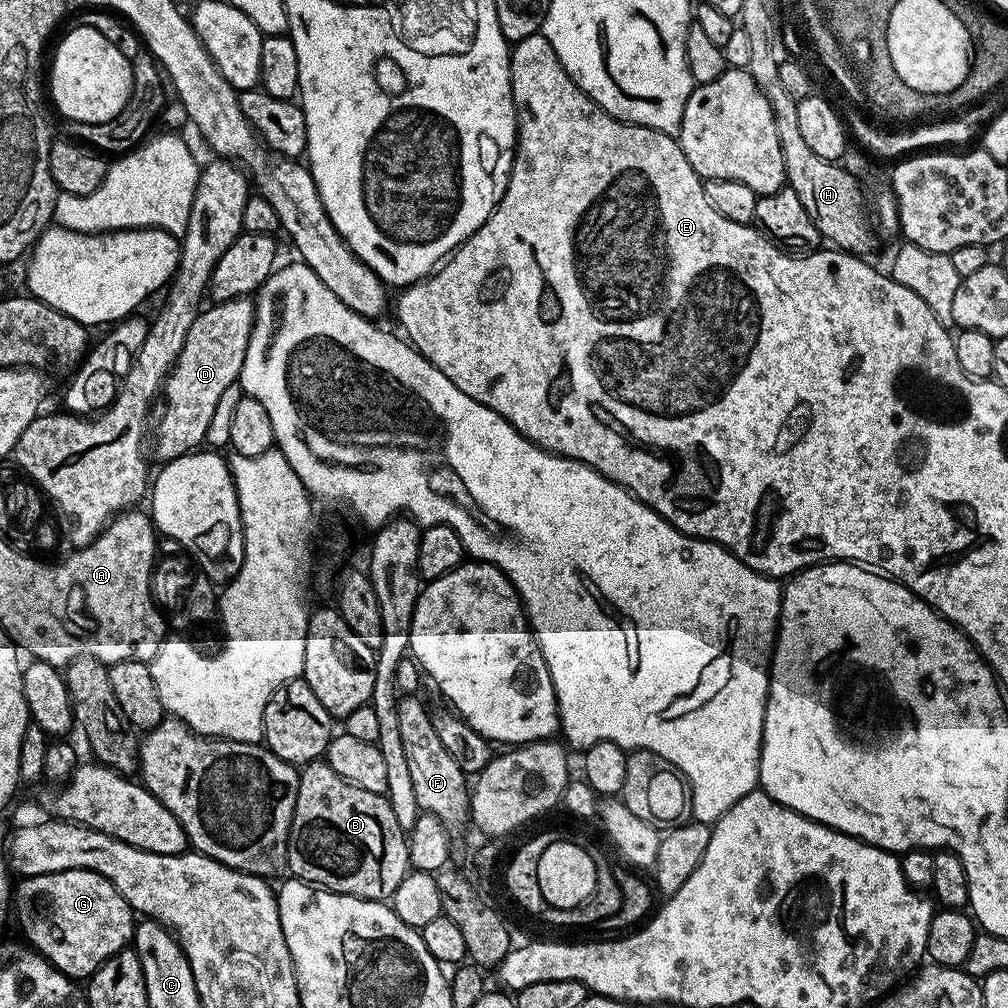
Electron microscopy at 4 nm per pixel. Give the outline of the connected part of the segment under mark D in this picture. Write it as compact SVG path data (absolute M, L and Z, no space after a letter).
M251 299L222 300L205 307L190 334L186 334L186 346L178 354L176 365L164 379L162 400L164 409L156 424L156 456L167 462L199 449L205 443L204 435L210 426L210 417L222 398L222 393L237 383L246 362L246 346L250 342L252 327L256 321L256 306Z

